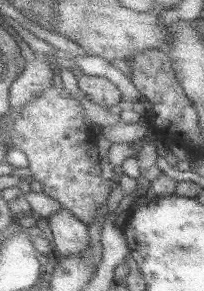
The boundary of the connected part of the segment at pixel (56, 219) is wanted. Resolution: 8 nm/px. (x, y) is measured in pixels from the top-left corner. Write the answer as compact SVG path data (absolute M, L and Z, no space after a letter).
M60 208L48 217L55 249L64 256L86 252L89 247L88 224L78 219L69 209Z

